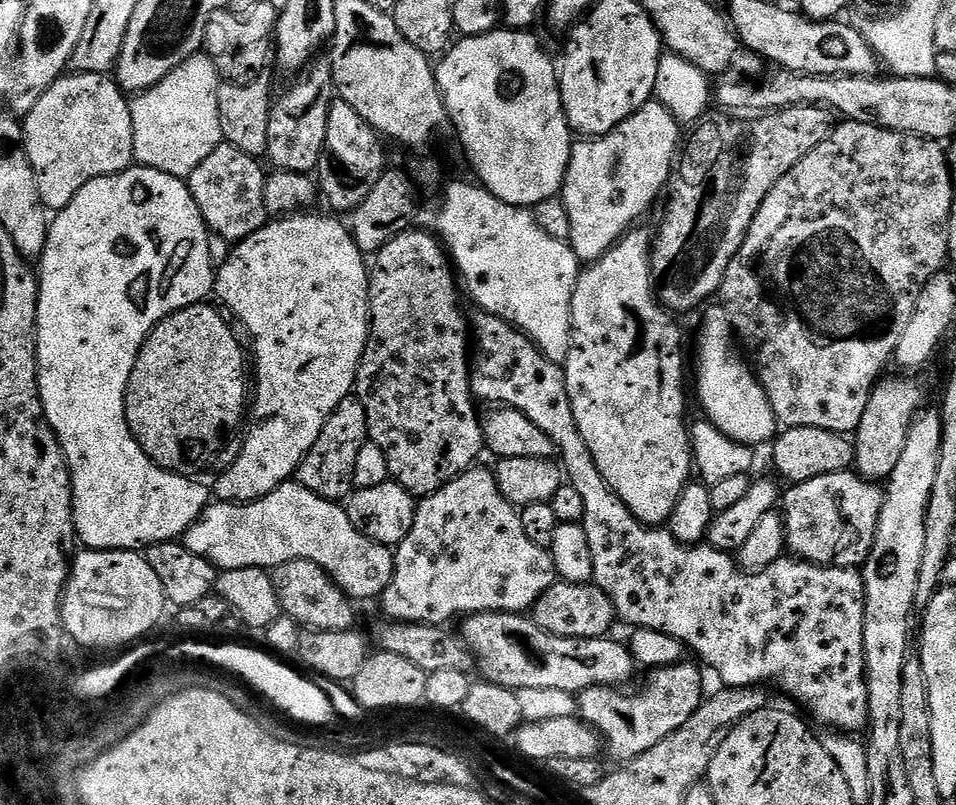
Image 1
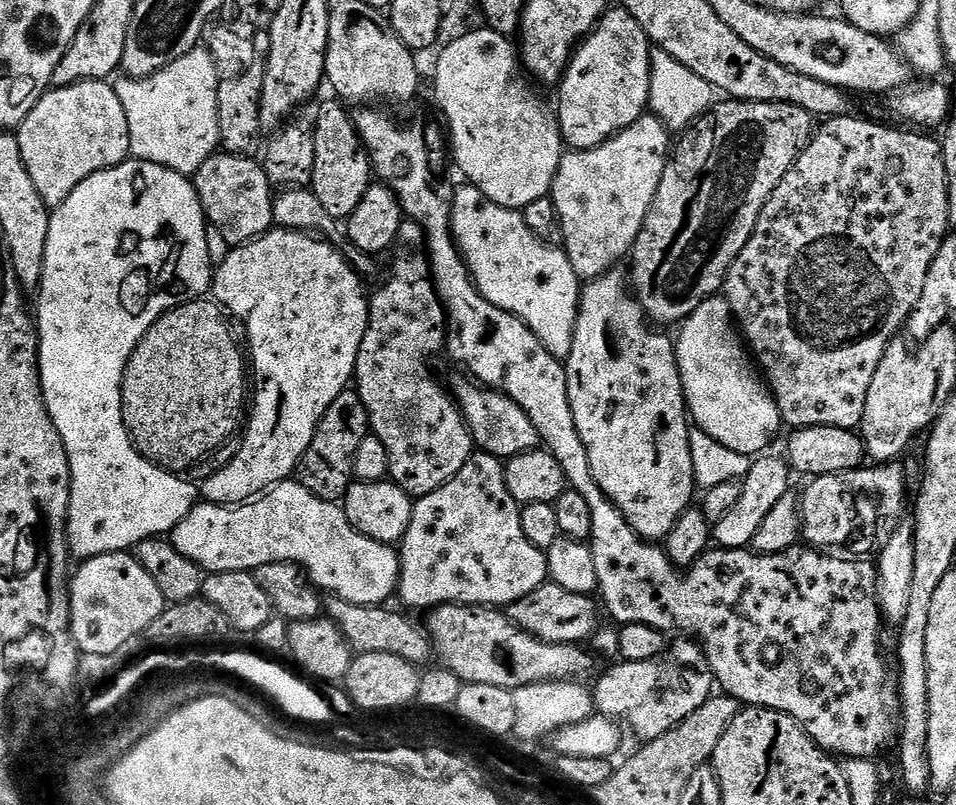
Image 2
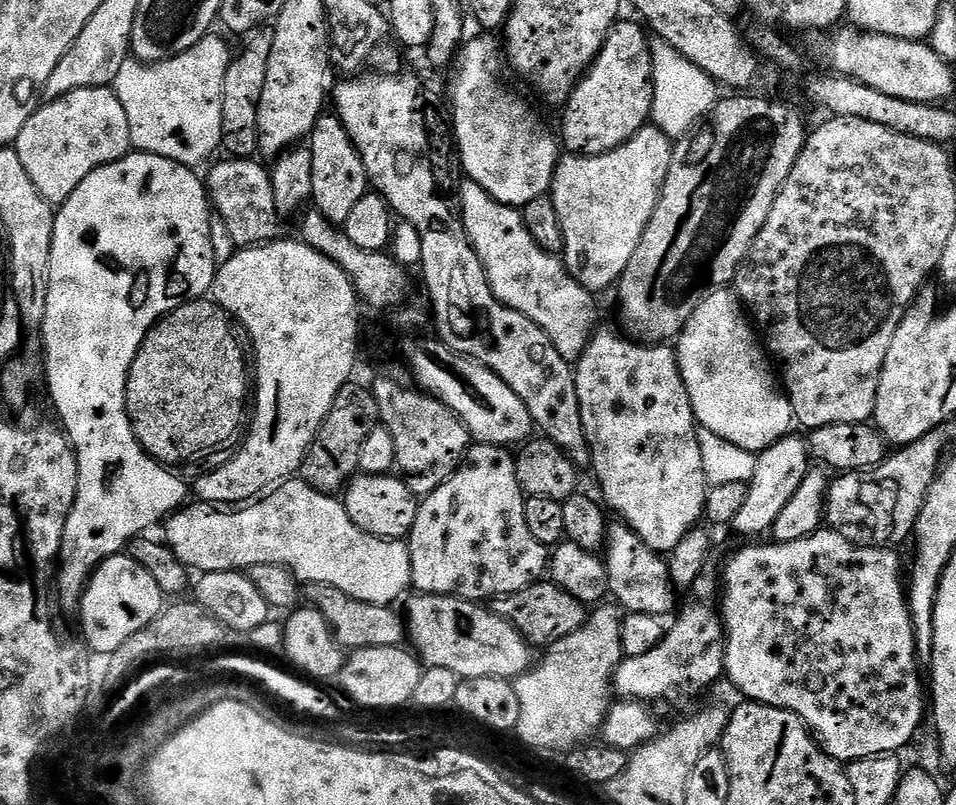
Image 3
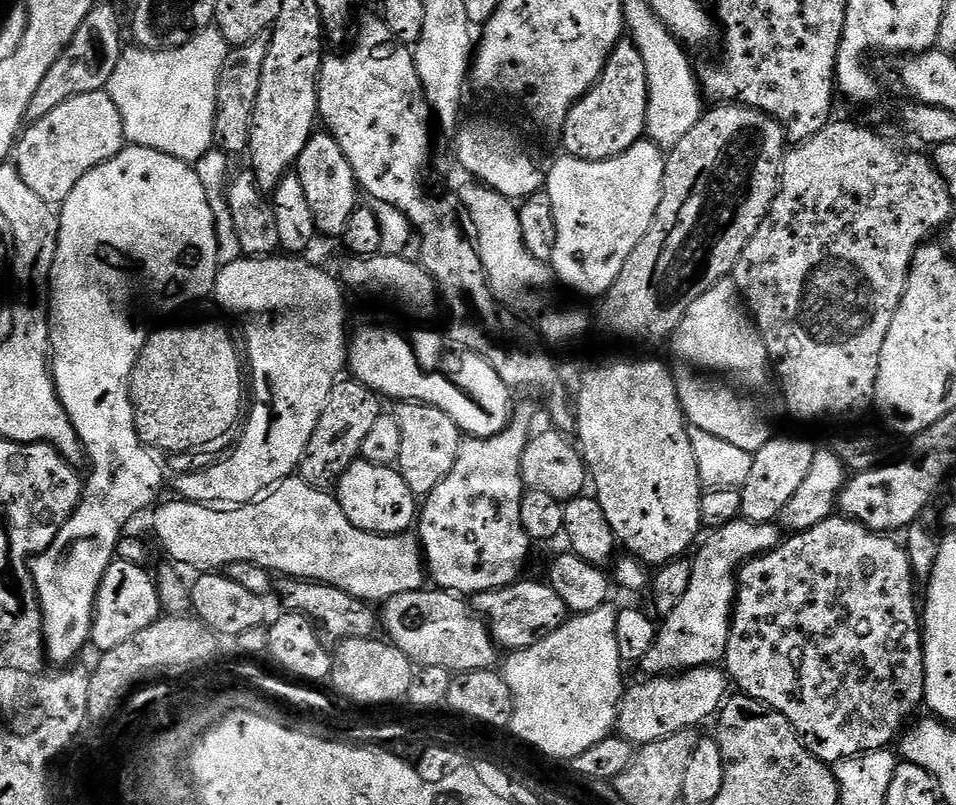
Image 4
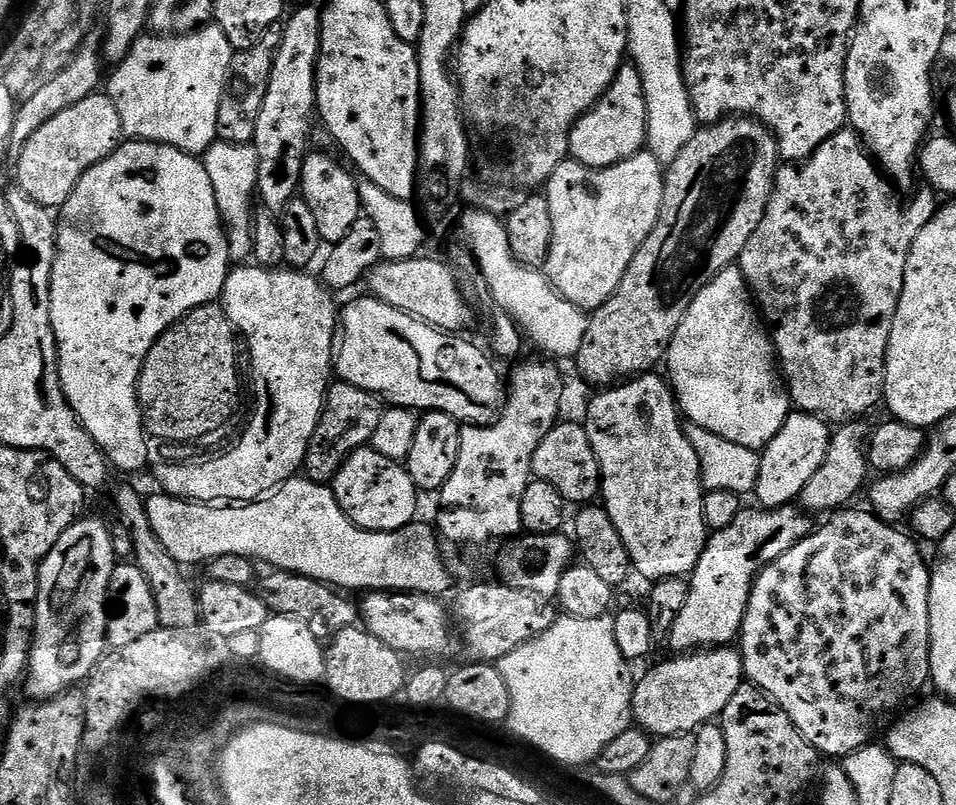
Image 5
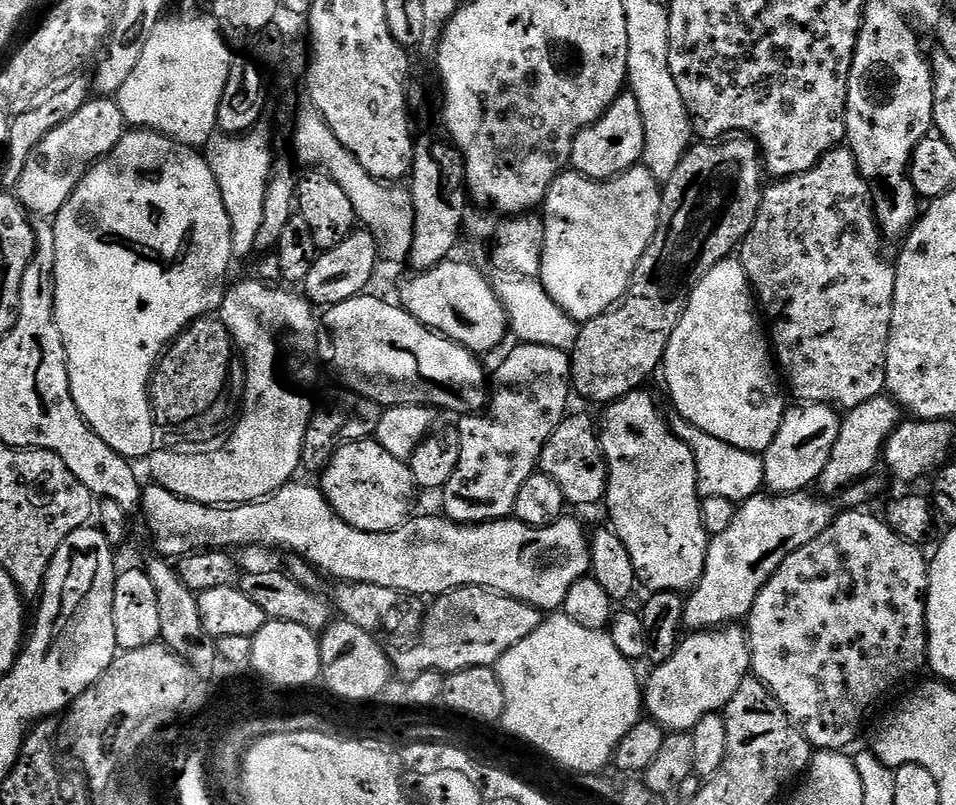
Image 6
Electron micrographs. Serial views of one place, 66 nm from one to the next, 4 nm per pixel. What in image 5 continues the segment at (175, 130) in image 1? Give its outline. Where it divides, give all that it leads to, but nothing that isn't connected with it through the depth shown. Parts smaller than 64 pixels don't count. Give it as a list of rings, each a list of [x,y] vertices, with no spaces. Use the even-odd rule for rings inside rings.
[[[209,22],[184,36],[141,35],[126,54],[126,58],[115,65],[116,73],[113,76],[111,73],[106,80],[106,95],[112,99],[118,110],[121,133],[134,140],[165,144],[180,152],[207,153],[218,140],[218,106],[222,102],[224,87],[228,85],[233,55],[230,38],[222,34],[215,22]]]

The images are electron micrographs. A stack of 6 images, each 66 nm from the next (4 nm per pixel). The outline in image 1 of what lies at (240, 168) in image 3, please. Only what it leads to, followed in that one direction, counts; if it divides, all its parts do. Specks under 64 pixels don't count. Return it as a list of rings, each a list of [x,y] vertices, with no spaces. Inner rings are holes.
[[[221,142],[205,161],[188,177],[191,196],[198,203],[199,212],[204,218],[209,231],[213,235],[222,237],[229,244],[237,244],[250,234],[256,233],[267,224],[269,215],[265,209],[266,172],[255,157],[246,155],[232,144]]]

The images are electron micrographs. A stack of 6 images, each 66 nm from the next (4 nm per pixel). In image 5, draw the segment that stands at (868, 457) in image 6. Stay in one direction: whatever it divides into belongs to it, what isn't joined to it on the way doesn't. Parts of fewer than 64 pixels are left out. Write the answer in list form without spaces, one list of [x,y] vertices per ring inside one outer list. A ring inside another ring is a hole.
[[[844,422],[839,425],[840,428],[831,433],[826,450],[826,458],[822,466],[818,466],[814,478],[806,482],[802,494],[798,497],[798,504],[805,513],[832,514],[837,510],[853,503],[852,499],[865,487],[866,481],[870,476],[868,458],[866,455],[866,437],[869,435],[869,425],[864,422]],[[868,476],[868,477],[867,477]],[[864,479],[865,484],[864,484]],[[864,484],[864,485],[863,485]]]

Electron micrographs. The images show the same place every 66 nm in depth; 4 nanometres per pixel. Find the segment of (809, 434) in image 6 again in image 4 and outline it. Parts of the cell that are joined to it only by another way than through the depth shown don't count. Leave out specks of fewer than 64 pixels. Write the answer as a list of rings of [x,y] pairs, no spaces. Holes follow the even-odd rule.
[[[779,436],[768,440],[766,446],[753,455],[750,478],[746,478],[740,489],[743,519],[755,524],[770,524],[779,517],[786,502],[790,502],[798,486],[802,486],[806,474],[810,474],[810,462],[816,457],[817,449],[812,448],[810,441],[800,436]]]

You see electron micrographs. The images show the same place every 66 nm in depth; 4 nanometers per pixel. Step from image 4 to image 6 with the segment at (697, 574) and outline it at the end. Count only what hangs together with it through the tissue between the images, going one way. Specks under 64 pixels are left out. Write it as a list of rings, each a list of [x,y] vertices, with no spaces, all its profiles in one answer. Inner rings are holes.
[[[811,491],[803,492],[781,492],[779,494],[757,494],[743,501],[737,507],[734,514],[734,522],[730,522],[727,530],[722,534],[711,537],[708,542],[708,553],[706,554],[706,566],[702,570],[702,578],[698,578],[696,587],[687,593],[684,601],[684,623],[685,629],[692,632],[703,632],[709,628],[722,628],[735,625],[743,621],[748,611],[754,606],[762,586],[770,582],[770,578],[794,554],[794,550],[802,550],[806,542],[814,542],[822,530],[826,530],[836,519],[837,509],[832,509],[831,499],[823,495],[811,496]]]

